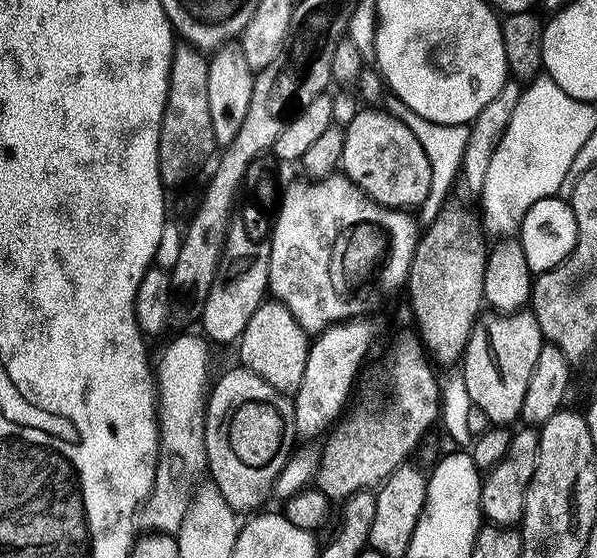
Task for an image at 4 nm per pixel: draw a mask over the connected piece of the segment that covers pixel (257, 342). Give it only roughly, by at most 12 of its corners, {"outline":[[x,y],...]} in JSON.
{"outline":[[266,300],[238,339],[238,361],[281,394],[297,392],[308,334]]}

